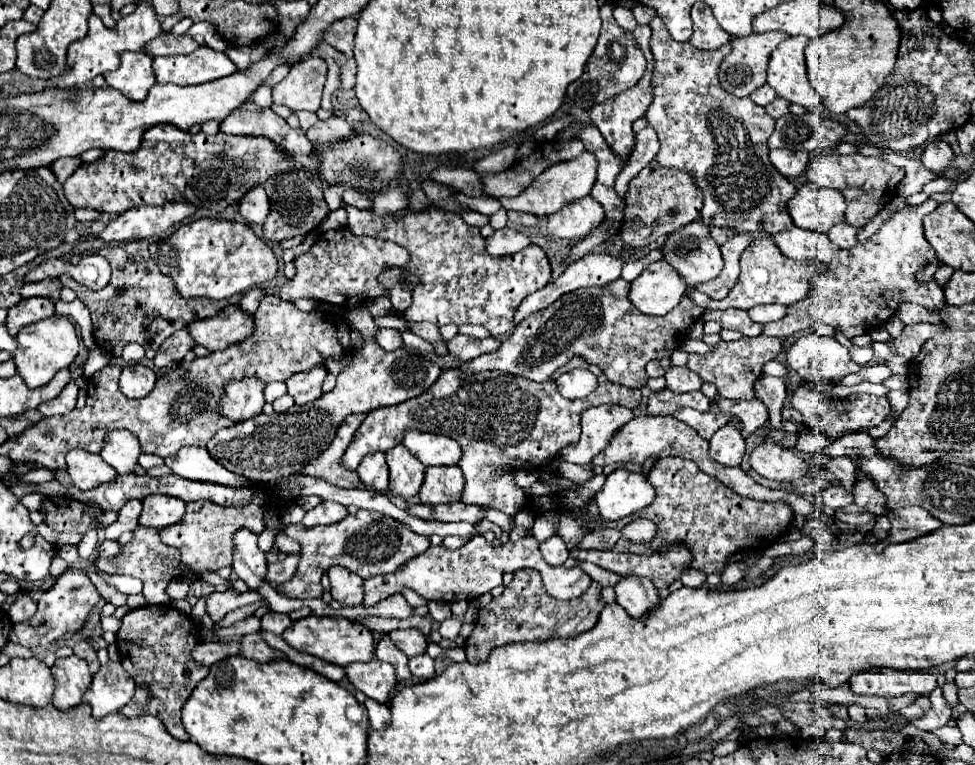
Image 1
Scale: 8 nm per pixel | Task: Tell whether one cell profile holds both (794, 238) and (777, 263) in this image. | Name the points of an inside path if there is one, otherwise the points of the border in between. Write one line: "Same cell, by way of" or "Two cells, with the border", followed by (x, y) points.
Two cells, with the border (772, 236), (773, 240), (775, 241), (775, 244), (778, 246), (778, 249), (786, 257), (794, 259), (816, 259), (816, 261), (821, 261), (825, 264)

